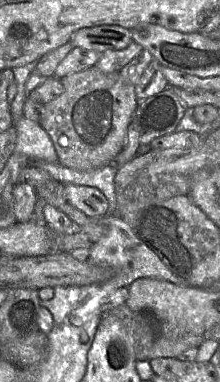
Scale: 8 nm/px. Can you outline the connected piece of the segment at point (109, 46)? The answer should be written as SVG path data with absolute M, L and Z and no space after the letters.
M100 25L77 30L68 42L74 47L103 53L107 50L123 50L133 39L129 29L118 25Z

